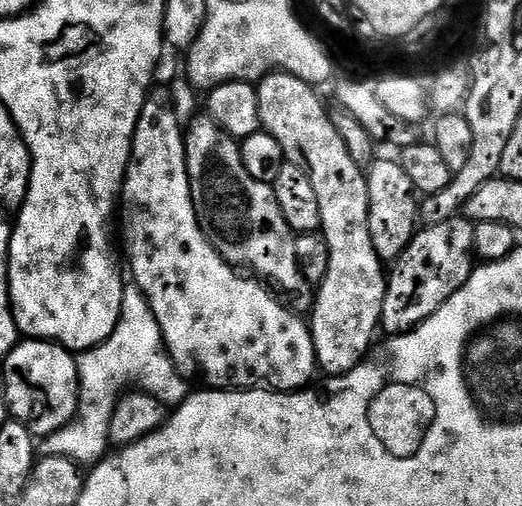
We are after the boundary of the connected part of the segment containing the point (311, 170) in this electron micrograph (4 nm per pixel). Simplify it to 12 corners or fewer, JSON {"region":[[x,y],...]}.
{"region":[[259,80],[261,128],[314,185],[330,249],[312,307],[317,368],[345,375],[388,281],[368,181],[317,88]]}

